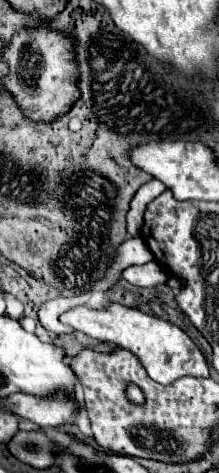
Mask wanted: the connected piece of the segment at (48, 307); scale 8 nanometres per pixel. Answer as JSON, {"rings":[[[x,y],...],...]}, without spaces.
{"rings":[[[79,295],[79,297],[71,297],[71,299],[65,299],[65,297],[57,297],[57,299],[49,299],[45,301],[41,307],[39,307],[39,323],[55,333],[55,335],[67,335],[67,333],[73,333],[73,329],[69,325],[63,325],[59,321],[59,313],[61,311],[67,311],[71,309],[71,305],[83,305],[89,301],[89,295]]]}

